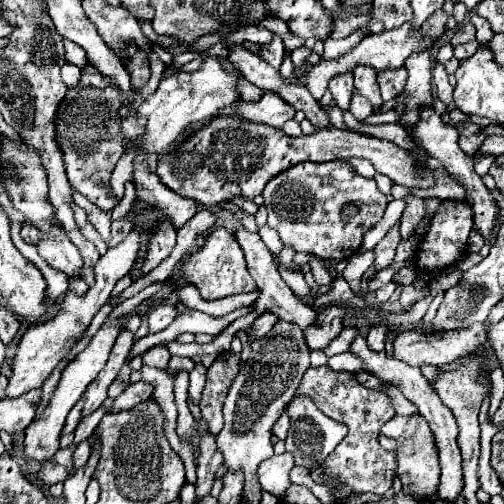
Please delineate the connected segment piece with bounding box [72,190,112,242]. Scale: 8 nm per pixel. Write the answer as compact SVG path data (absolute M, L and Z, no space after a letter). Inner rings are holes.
M72 190L72 197L74 203L85 210L88 221L99 232L101 237L106 241L111 239L111 213L105 213L97 206L92 204L86 197L79 192Z

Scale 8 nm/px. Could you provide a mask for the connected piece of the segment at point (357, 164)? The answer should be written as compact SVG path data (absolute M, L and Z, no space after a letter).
M352 158L350 160L350 164L362 174L362 176L366 176L366 178L374 178L374 174L376 174L376 170L374 170L374 166L368 162L368 160L358 160L358 158Z

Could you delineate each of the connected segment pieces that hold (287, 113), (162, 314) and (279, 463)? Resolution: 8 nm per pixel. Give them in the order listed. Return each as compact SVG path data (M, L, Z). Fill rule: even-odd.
M266 92L260 102L244 102L238 100L234 102L236 108L236 118L240 120L250 120L250 122L262 122L274 128L282 128L286 120L292 120L296 110L288 102L284 102L278 94Z
M162 302L156 304L150 314L148 314L148 324L150 324L150 332L160 332L164 328L170 326L170 322L176 318L176 308L170 302Z
M284 452L280 456L272 456L260 464L260 484L264 492L274 494L276 498L284 498L290 486L290 470L294 466L294 458Z

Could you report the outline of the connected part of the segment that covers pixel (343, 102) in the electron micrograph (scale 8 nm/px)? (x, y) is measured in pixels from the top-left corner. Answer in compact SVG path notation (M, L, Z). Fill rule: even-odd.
M344 74L344 76L336 76L330 80L328 90L332 92L336 104L340 110L348 110L350 108L350 100L352 100L352 92L354 92L354 84L352 84L352 74Z

